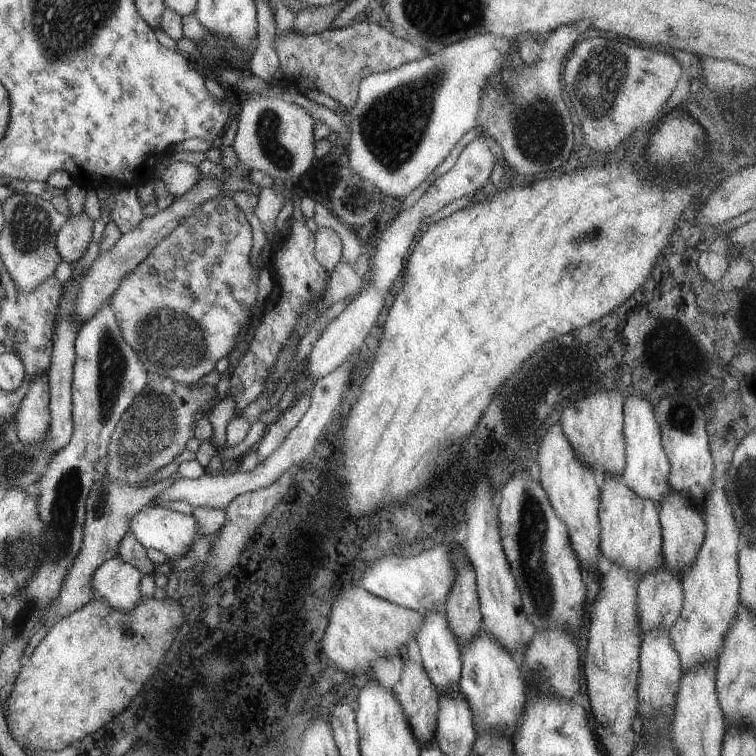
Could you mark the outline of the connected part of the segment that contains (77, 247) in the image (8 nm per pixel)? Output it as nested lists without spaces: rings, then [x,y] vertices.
[[[86,212],[70,216],[56,236],[56,248],[60,256],[72,264],[82,258],[92,240],[92,220]]]

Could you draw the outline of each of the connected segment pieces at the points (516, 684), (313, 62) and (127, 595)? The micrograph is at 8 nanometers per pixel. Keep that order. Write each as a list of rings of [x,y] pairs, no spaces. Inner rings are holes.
[[[482,627],[480,632],[461,646],[461,678],[459,690],[474,710],[476,732],[494,729],[512,735],[525,709],[525,680],[521,664]]]
[[[362,17],[347,28],[330,28],[316,35],[298,34],[293,27],[285,36],[276,35],[274,48],[284,79],[296,82],[298,78],[306,78],[316,85],[318,91],[328,94],[346,108],[355,106],[359,85],[369,75],[392,71],[427,56],[421,41],[396,37],[378,22]]]
[[[117,553],[100,564],[90,580],[95,598],[102,598],[118,612],[130,612],[141,604],[140,582],[143,575]]]

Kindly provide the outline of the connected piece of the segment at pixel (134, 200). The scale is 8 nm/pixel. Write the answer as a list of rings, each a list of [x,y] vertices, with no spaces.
[[[136,188],[116,190],[111,218],[114,218],[114,222],[118,224],[120,232],[130,232],[134,226],[141,222],[144,216],[141,212]]]

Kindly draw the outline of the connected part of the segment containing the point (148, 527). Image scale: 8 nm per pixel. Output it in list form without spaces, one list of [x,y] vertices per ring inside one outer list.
[[[146,506],[134,518],[129,520],[129,530],[136,537],[136,541],[144,548],[153,548],[164,553],[167,558],[176,560],[190,552],[190,547],[197,537],[197,525],[193,514],[186,515],[175,512],[168,507]]]

